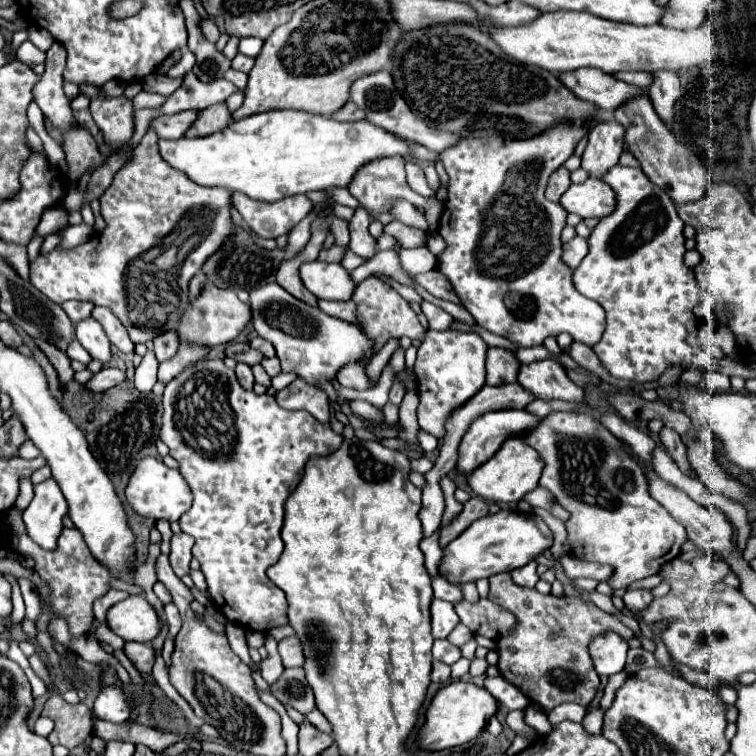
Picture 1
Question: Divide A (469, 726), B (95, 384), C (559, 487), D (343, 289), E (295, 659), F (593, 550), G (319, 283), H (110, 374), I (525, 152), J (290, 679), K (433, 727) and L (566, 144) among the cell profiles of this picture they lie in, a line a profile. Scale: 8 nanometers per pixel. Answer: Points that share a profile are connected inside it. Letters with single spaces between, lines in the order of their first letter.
A K
B H
C F
D G
E
I L
J

